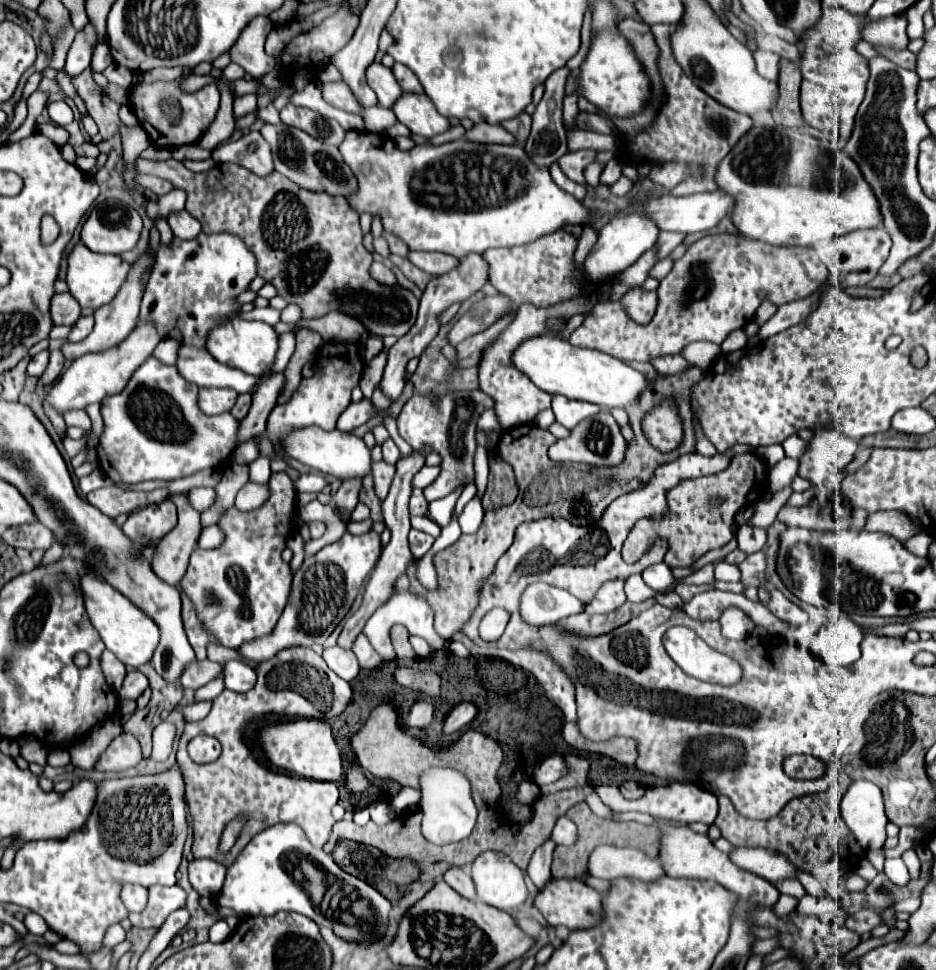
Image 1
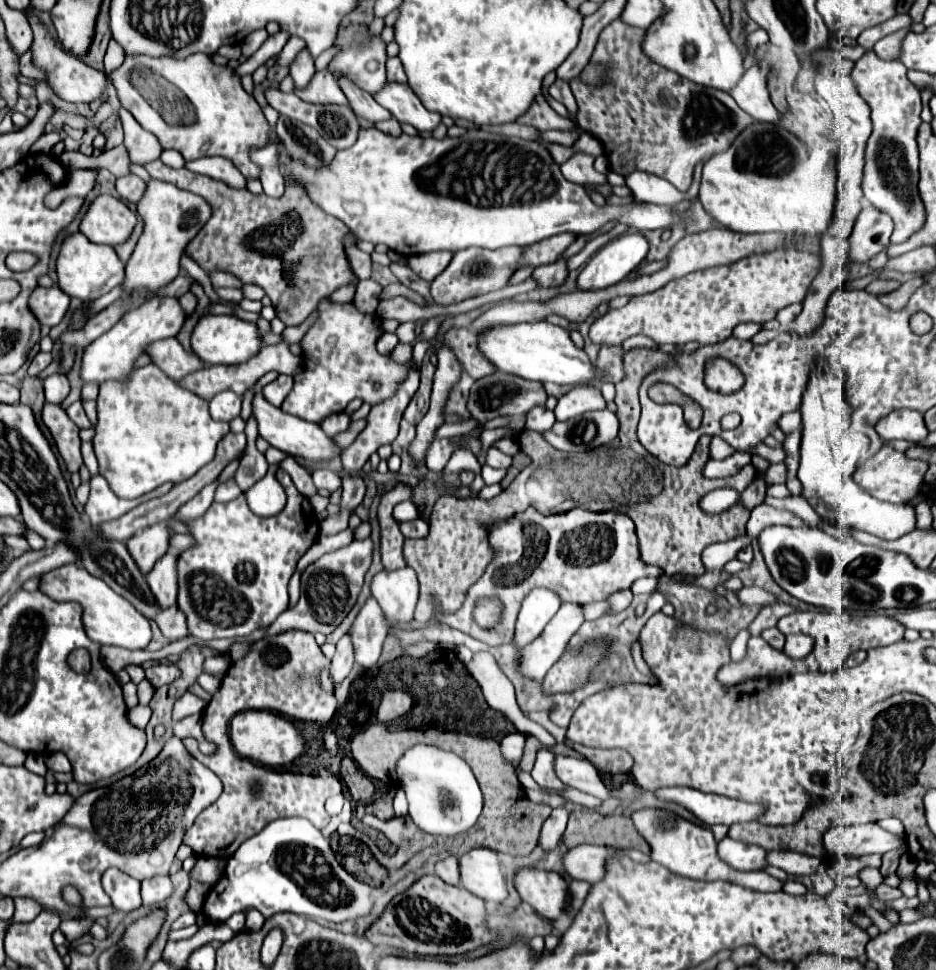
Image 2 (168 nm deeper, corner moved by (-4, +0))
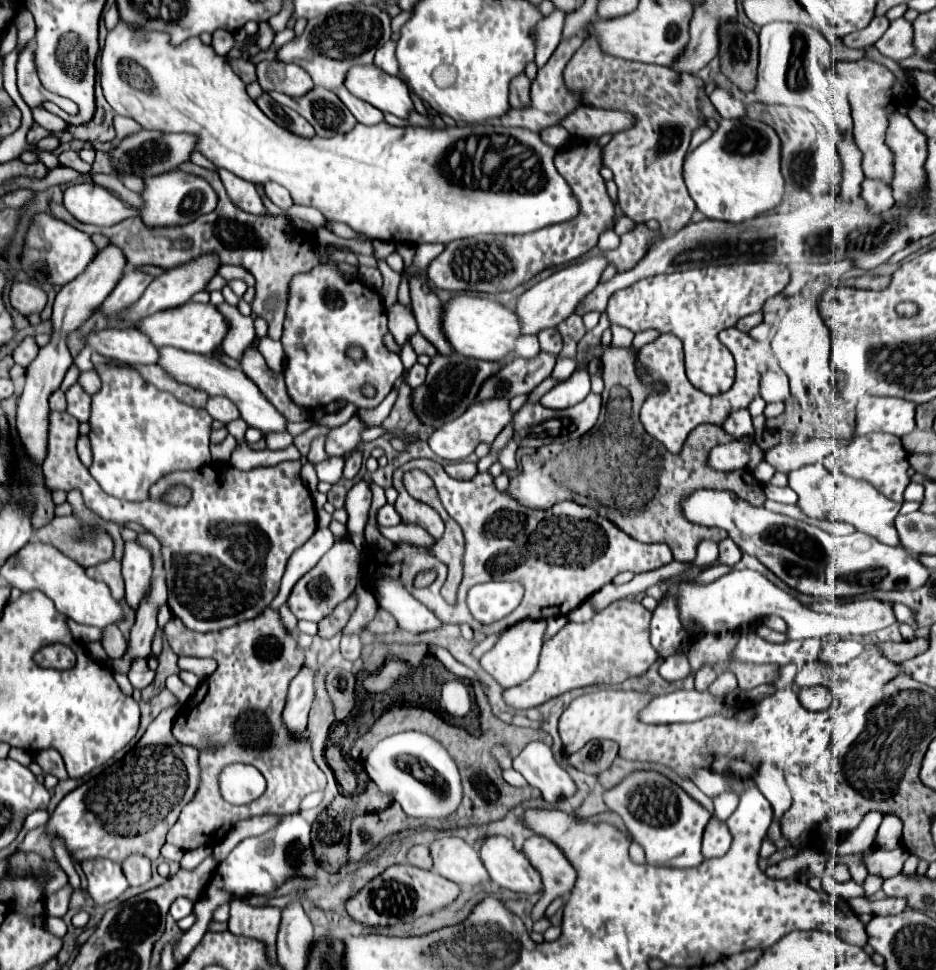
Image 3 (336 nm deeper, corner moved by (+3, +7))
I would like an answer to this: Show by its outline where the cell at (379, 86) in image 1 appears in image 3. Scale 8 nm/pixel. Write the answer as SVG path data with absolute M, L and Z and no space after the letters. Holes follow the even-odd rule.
M352 4L330 10L326 16L318 16L308 22L304 34L298 40L290 40L278 50L278 60L294 62L310 72L316 86L336 90L344 84L352 66L368 66L374 62L374 54L380 42L390 40L390 16L372 4Z

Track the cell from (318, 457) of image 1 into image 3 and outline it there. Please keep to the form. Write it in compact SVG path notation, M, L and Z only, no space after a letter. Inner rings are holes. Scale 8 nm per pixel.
M170 346L162 348L162 360L158 364L162 368L166 368L166 372L170 372L170 376L174 376L182 384L190 384L190 386L202 388L210 396L226 396L226 398L230 398L238 406L240 416L246 420L246 424L250 428L256 428L262 434L288 432L288 428L286 428L288 420L266 400L266 396L260 392L260 388L250 378L246 378L242 368L228 368L226 364L222 364L222 362L210 358L210 356L184 352L184 350L170 348Z

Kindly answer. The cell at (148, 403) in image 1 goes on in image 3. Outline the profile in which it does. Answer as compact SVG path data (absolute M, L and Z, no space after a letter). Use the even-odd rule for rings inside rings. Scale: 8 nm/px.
M98 364L96 372L102 380L100 390L92 396L90 414L90 446L92 446L92 466L90 474L110 496L120 500L146 500L148 488L162 476L176 470L198 470L210 464L210 432L212 418L206 410L188 406L180 402L174 394L158 390L154 384L146 382L142 374L128 364Z

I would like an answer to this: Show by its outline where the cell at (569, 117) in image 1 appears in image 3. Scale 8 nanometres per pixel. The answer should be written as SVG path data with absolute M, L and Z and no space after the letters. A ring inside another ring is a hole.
M574 36L574 40L562 40L560 46L556 48L556 52L552 54L552 58L546 62L546 66L538 68L538 76L532 82L532 90L530 90L530 94L532 94L532 106L530 108L524 108L524 110L510 108L502 118L490 120L490 122L496 124L496 126L528 128L528 130L540 134L544 128L554 126L554 124L558 124L558 120L566 118L578 106L578 100L574 100L574 96L570 96L570 92L566 92L566 86L562 84L562 68L566 66L566 62L570 60L570 56L580 48L580 44L582 44L580 36Z

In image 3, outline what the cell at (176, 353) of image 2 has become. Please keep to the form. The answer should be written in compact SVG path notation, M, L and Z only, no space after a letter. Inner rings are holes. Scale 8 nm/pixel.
M100 330L92 334L88 346L102 356L116 358L126 364L156 364L160 350L140 330Z

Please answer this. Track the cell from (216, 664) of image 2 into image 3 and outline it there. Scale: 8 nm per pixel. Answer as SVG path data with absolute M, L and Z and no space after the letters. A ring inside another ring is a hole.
M180 658L178 660L178 666L180 670L188 670L188 672L194 672L198 676L210 676L214 670L216 670L216 662L212 658Z

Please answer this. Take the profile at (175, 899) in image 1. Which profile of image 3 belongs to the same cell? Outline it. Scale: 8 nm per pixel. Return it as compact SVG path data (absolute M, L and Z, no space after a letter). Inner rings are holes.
M130 856L130 860L126 860L122 864L122 870L132 886L142 886L152 878L150 860L146 860L142 856Z

